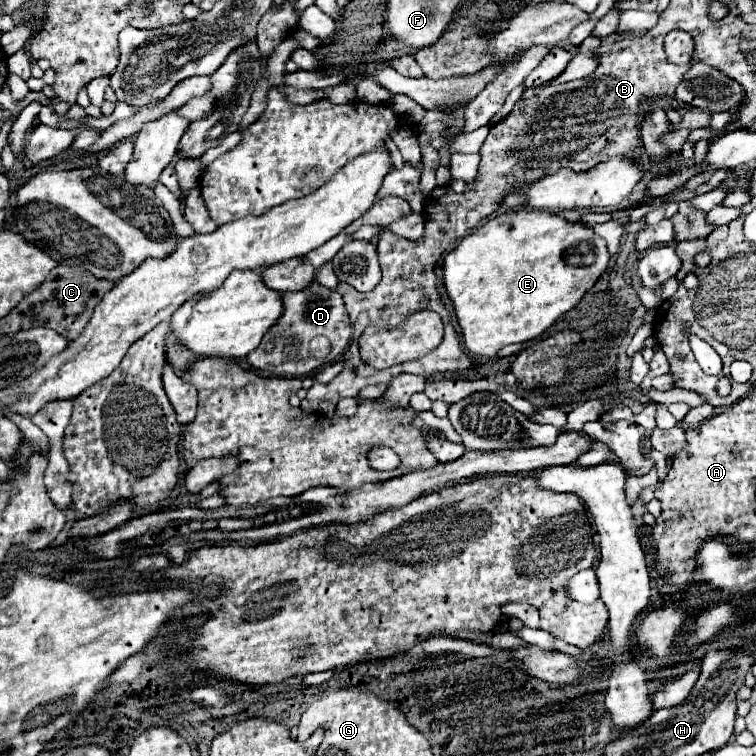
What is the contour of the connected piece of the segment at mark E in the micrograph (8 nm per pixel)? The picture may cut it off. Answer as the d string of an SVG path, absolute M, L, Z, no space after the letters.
M509 210L491 218L479 230L465 236L441 264L443 284L453 304L467 352L481 358L493 358L507 344L537 338L583 298L583 294L607 270L609 258L603 238L595 236L591 228L579 222L567 222L557 214Z

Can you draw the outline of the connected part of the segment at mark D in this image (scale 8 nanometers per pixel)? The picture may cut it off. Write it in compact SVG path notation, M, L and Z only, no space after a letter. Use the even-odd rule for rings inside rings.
M311 282L303 290L279 292L279 296L283 302L283 314L265 332L259 348L247 356L249 364L257 370L267 370L271 374L291 378L301 378L303 374L319 370L323 364L333 364L351 340L351 322L339 292L329 290L319 282Z

